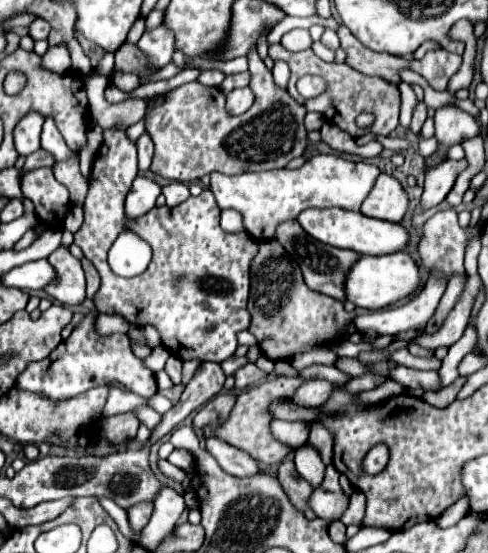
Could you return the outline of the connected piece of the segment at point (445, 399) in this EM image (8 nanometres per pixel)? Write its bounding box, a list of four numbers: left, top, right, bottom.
[422,377,466,407]

